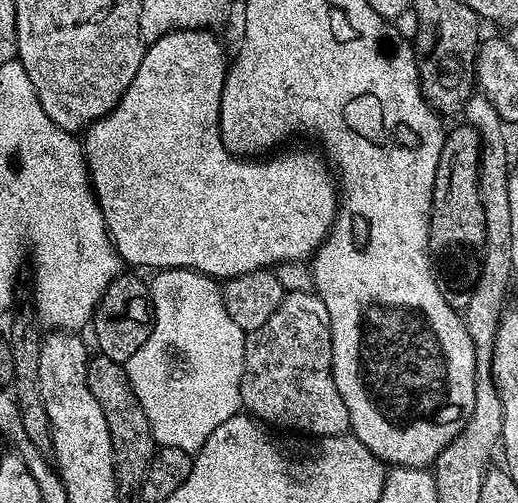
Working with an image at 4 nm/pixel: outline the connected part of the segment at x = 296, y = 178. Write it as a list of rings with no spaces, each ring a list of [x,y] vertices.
[[[176,29],[148,42],[143,63],[139,63],[139,71],[135,71],[135,79],[131,79],[131,87],[127,87],[123,99],[119,99],[117,106],[105,117],[94,121],[84,130],[83,152],[85,164],[89,167],[89,179],[93,182],[93,192],[97,194],[109,237],[126,266],[142,265],[143,268],[149,269],[148,271],[196,269],[207,277],[228,279],[256,269],[274,267],[285,261],[304,262],[312,258],[318,247],[323,244],[330,227],[333,226],[333,220],[337,217],[339,189],[326,158],[316,148],[315,150],[286,148],[264,159],[246,159],[229,152],[228,147],[221,141],[221,92],[227,72],[227,56],[225,57],[225,49],[217,42],[217,37],[213,33],[216,32],[209,29]]]

